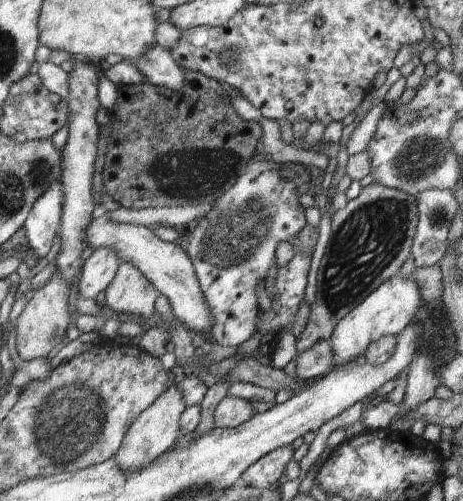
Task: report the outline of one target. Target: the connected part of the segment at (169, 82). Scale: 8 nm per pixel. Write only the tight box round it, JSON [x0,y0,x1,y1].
[130,44,184,90]

